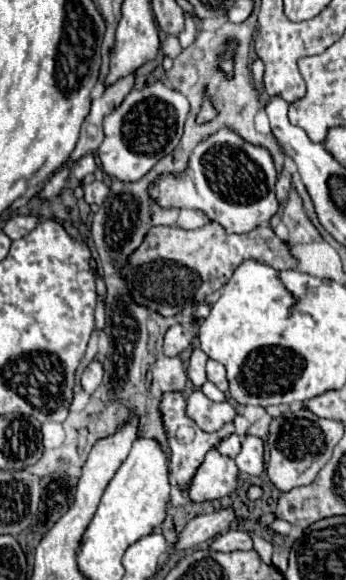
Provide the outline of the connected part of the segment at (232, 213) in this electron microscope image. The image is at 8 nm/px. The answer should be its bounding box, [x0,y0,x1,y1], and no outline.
[150,129,278,233]

